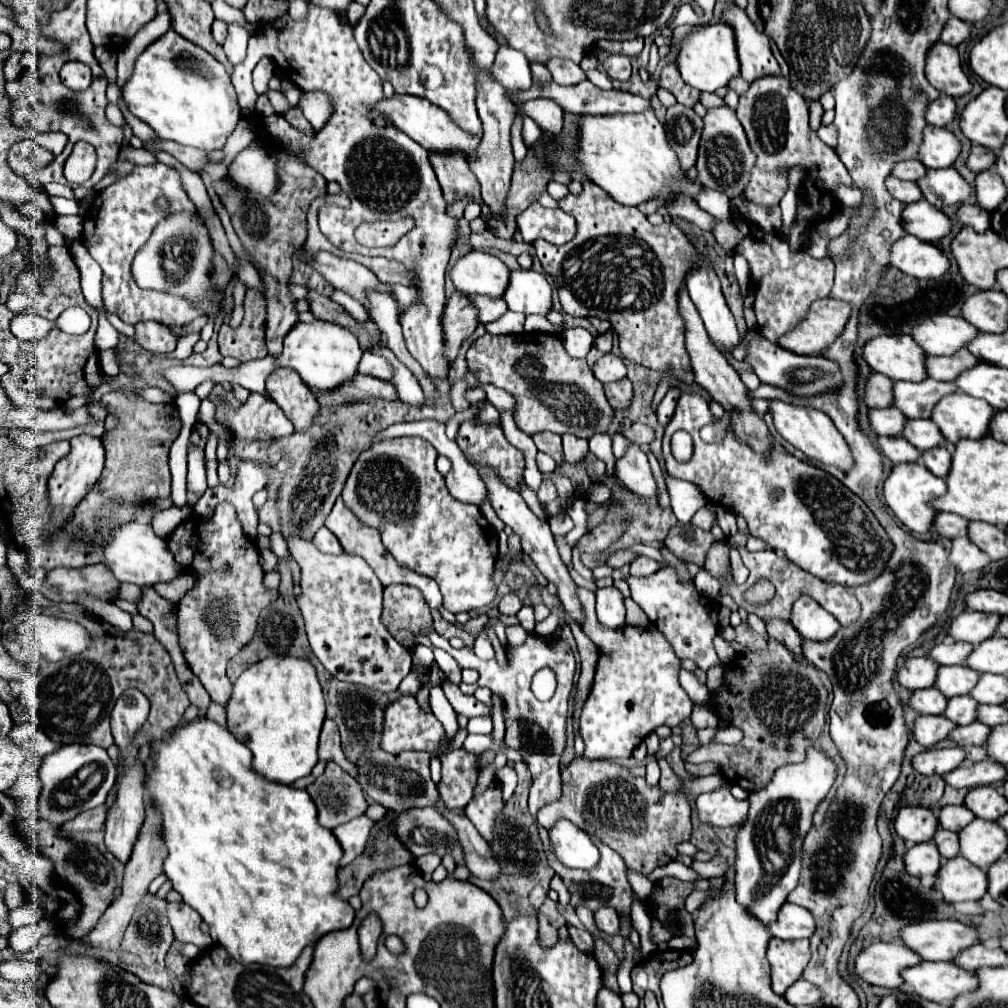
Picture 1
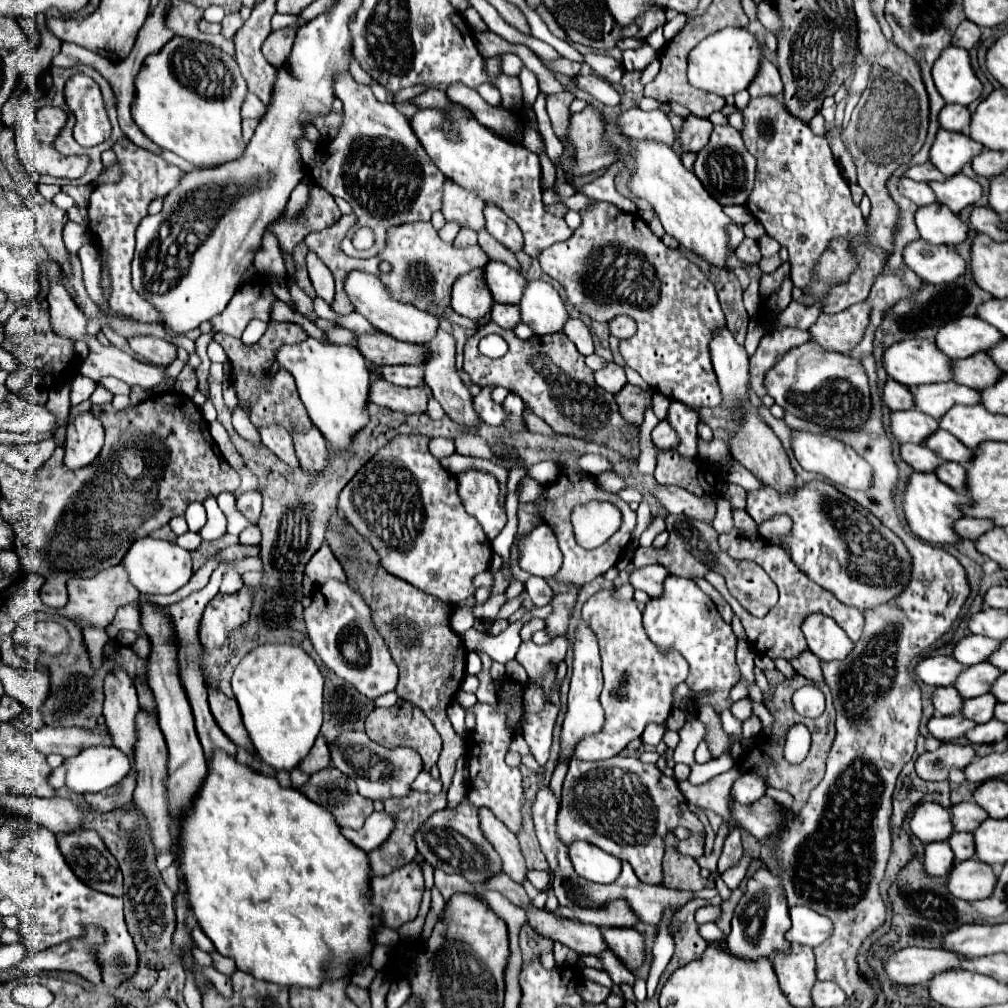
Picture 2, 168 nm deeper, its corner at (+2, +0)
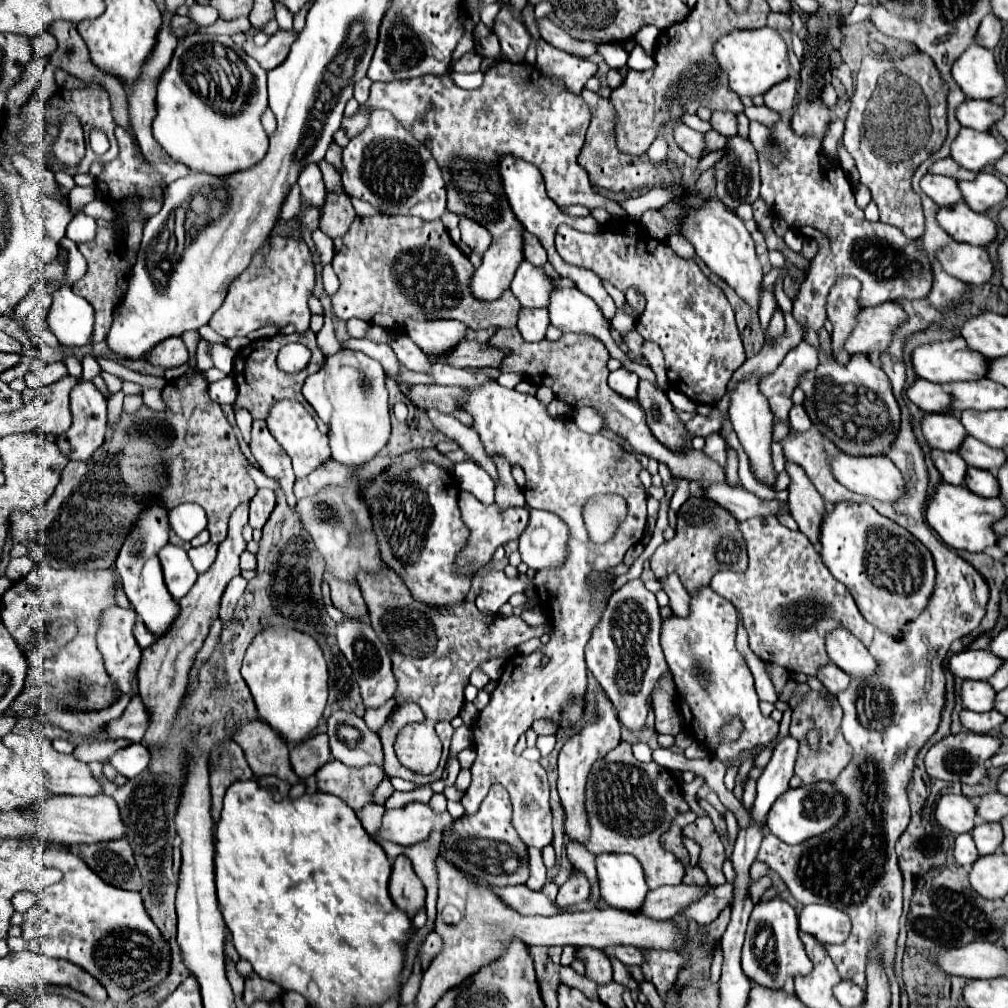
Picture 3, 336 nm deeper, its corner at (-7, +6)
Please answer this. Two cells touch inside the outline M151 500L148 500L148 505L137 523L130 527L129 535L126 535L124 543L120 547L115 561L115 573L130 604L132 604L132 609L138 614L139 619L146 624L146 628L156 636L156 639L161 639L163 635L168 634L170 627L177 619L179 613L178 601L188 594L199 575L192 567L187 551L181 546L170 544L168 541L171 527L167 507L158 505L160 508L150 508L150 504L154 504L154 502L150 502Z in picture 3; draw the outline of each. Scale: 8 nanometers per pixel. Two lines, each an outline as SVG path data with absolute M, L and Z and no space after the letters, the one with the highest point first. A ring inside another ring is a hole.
M148 500L148 505L137 523L130 527L129 535L126 535L124 543L120 547L115 561L115 573L130 604L132 604L132 609L146 624L146 628L156 636L156 639L161 639L163 635L168 634L173 622L176 621L179 604L168 592L159 559L159 552L169 543L168 536L171 531L169 511L167 507L162 505L158 505L160 508L150 508L150 504L154 504L154 502L150 502L151 500Z
M168 543L159 552L159 559L168 592L174 600L180 601L199 576L192 567L189 554L181 546Z

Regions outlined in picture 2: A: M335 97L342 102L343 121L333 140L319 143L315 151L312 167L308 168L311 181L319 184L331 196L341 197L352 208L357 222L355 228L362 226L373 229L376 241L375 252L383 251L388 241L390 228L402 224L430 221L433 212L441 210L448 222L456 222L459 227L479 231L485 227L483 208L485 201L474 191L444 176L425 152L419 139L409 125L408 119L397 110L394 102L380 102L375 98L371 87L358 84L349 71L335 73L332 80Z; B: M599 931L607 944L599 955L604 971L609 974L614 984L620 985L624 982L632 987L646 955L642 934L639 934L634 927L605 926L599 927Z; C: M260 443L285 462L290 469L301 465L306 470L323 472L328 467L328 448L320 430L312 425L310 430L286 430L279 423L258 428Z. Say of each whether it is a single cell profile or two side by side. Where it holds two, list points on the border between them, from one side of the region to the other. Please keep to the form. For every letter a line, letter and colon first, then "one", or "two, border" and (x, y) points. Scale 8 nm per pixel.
A: two, border (445, 176), (441, 185), (440, 209)
B: two, border (607, 946), (622, 963), (636, 974)
C: two, border (290, 431), (294, 452), (299, 463)

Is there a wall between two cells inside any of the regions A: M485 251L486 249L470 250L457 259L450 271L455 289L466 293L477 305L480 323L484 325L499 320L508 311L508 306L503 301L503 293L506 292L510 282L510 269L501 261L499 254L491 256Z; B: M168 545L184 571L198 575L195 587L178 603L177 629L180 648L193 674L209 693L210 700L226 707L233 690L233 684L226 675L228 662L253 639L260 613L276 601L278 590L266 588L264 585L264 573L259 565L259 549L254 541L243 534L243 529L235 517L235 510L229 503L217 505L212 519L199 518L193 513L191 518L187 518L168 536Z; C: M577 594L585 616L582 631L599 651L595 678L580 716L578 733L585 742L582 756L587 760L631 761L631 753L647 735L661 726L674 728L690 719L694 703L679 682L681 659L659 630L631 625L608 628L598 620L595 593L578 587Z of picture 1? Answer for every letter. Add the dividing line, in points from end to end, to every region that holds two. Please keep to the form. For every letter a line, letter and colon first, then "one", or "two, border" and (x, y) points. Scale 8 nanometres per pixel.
A: two, border (468, 295), (481, 294), (484, 296), (502, 297)
B: one
C: one

